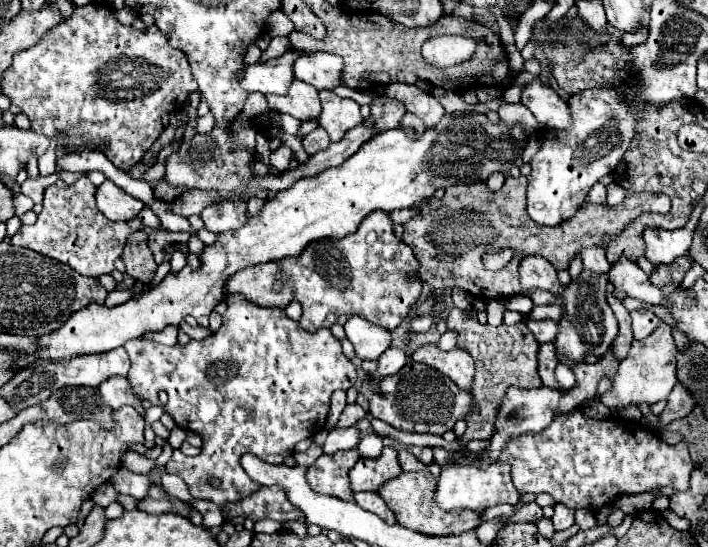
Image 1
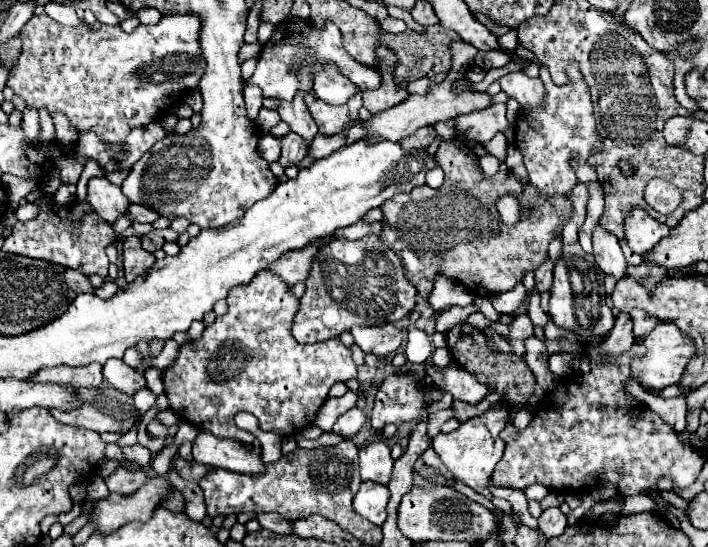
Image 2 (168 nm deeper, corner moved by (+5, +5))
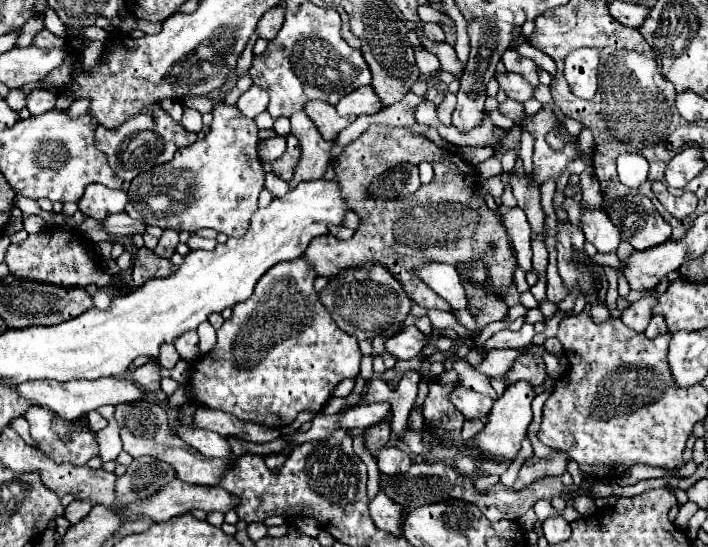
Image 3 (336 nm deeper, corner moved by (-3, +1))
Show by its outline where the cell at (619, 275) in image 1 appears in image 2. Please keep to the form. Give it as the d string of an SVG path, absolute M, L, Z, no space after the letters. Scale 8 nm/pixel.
M596 227L596 235L594 235L594 259L598 263L598 267L606 273L612 275L616 279L624 279L626 273L626 259L624 253L620 249L620 243L614 235L608 235L608 231L600 231L600 227Z

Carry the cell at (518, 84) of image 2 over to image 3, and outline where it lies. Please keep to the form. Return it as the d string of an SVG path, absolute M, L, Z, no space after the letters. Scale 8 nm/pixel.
M502 73L502 75L494 75L494 79L498 81L500 89L514 101L528 101L532 99L532 87L526 83L524 77L516 75L516 73Z

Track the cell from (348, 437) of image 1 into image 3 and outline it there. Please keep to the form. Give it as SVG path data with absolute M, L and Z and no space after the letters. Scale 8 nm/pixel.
M362 403L350 409L344 409L338 425L350 431L364 431L370 425L376 425L390 415L390 403Z

